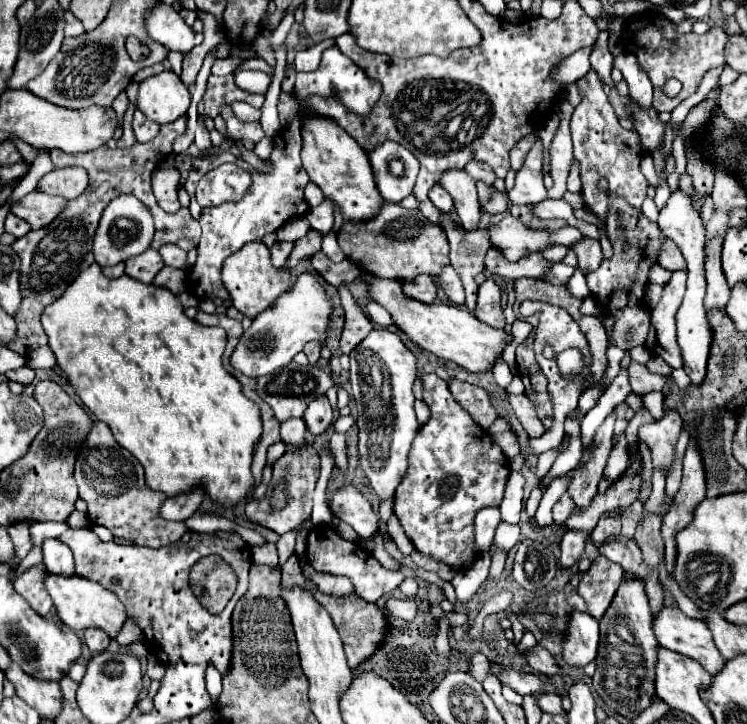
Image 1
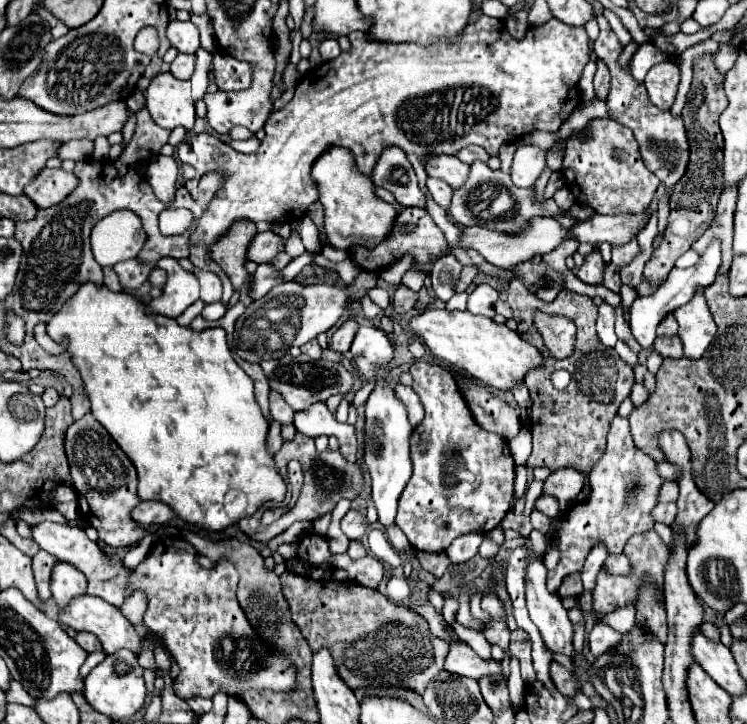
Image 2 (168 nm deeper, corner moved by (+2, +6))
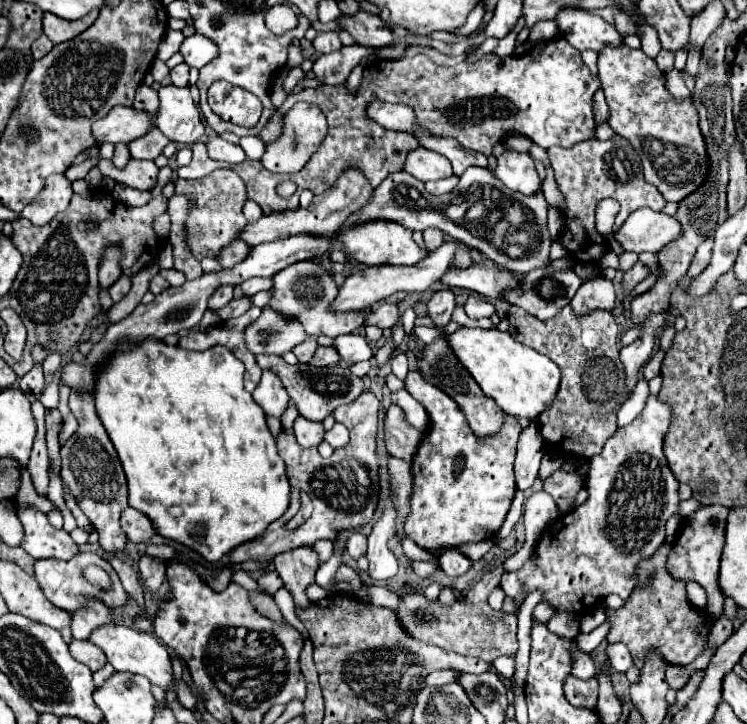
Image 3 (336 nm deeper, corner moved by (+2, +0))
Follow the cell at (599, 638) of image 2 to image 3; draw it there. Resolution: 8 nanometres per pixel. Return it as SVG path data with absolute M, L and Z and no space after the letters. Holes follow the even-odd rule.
M620 642L618 644L608 644L606 646L606 656L608 656L608 664L620 674L624 674L632 666L632 656L630 656L628 648Z

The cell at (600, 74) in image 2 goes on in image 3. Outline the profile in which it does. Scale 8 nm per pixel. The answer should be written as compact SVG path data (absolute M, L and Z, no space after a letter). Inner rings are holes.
M598 90L598 94L594 94L594 120L606 122L606 118L608 118L608 106L604 100L604 92Z

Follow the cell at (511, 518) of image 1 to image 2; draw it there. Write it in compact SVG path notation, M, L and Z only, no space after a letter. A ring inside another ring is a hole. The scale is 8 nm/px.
M518 466L518 468L516 468L514 490L516 490L516 496L518 496L518 498L526 492L526 468L524 468L524 466Z

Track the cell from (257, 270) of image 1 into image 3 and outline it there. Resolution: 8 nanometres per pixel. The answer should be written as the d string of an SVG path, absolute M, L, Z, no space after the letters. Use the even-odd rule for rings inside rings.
M214 170L206 178L196 178L196 180L178 178L174 182L174 186L176 186L176 194L196 196L196 202L198 202L186 220L186 230L190 234L188 246L198 260L202 260L202 256L218 256L222 246L228 246L232 240L236 240L238 234L242 232L242 228L248 224L248 220L244 218L244 212L242 212L242 206L248 200L248 196L246 196L246 188L236 172Z

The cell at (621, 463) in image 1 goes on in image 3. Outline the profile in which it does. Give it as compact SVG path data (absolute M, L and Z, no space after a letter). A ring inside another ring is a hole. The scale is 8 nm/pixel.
M650 396L640 416L610 436L610 440L604 444L604 450L590 460L590 472L586 476L588 500L582 506L562 514L542 532L534 554L520 570L502 574L500 586L510 598L514 598L516 606L522 604L522 584L526 584L528 590L540 588L544 592L544 600L550 602L554 610L566 610L578 616L590 614L596 602L608 594L618 594L622 600L630 596L636 578L636 564L654 554L654 550L664 542L666 520L678 514L678 480L672 476L662 452L662 438L668 430L668 424L670 406Z

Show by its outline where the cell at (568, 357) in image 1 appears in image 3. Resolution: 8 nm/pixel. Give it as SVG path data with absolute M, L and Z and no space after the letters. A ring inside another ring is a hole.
M510 306L508 308L508 322L510 322L510 334L516 342L522 342L536 352L548 356L554 360L560 370L562 370L562 382L558 388L558 394L554 402L548 406L544 414L538 416L538 422L544 430L544 436L560 436L560 440L552 442L558 444L562 454L566 456L576 456L576 458L592 458L598 452L602 452L602 446L610 438L612 432L616 432L616 412L620 404L626 400L626 370L622 370L622 360L618 352L618 326L616 320L610 312L604 310L594 310L594 314L574 314L572 306L562 308L554 318L542 322L534 316L530 316L526 310L520 306Z

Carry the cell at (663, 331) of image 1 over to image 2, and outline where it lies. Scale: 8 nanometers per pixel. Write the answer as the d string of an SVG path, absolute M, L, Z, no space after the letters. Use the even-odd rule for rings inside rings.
M670 314L670 316L666 316L666 320L658 326L658 336L672 336L672 334L676 334L676 332L678 332L678 324L676 324L674 316Z

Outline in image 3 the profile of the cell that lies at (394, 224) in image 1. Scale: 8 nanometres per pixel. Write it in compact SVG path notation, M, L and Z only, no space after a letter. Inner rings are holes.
M424 230L424 242L428 250L436 250L444 242L444 234L438 230Z

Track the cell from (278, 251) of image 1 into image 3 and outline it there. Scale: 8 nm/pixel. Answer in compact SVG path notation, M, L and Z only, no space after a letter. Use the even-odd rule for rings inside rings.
M234 240L226 248L222 248L218 262L222 264L222 268L232 268L238 262L246 260L246 254L250 254L250 248L252 246L246 246L246 242L242 242L242 240Z

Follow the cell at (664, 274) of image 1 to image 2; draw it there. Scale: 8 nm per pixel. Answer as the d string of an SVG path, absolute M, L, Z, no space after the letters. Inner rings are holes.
M702 54L694 58L692 88L688 92L686 106L682 110L686 134L690 140L690 168L686 170L686 176L682 176L682 180L672 188L666 232L662 236L660 246L654 250L650 262L646 264L644 278L648 280L650 286L660 286L666 280L666 276L674 268L674 262L710 228L714 220L716 204L724 186L724 172L722 172L724 140L718 126L718 116L724 112L728 100L722 90L722 84L724 84L724 74L716 70L712 54Z

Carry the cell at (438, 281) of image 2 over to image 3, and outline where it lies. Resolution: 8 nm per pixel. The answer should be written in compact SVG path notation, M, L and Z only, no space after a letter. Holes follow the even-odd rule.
M459 242L458 250L454 260L456 268L466 268L466 266L470 266L470 262L472 261L468 254L468 246L462 242Z

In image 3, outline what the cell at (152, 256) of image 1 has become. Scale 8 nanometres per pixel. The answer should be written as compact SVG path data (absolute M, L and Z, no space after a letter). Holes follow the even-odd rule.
M122 274L112 286L110 286L110 296L114 302L120 302L126 294L130 292L130 278L126 274Z

